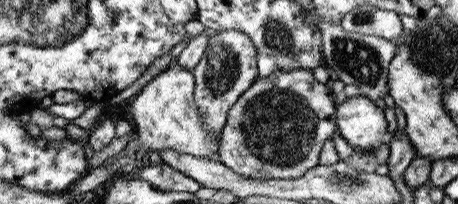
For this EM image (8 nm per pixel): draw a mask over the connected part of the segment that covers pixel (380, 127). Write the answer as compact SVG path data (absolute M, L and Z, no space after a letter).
M363 95L348 97L338 109L336 127L354 150L374 151L383 143L387 121L383 109Z

